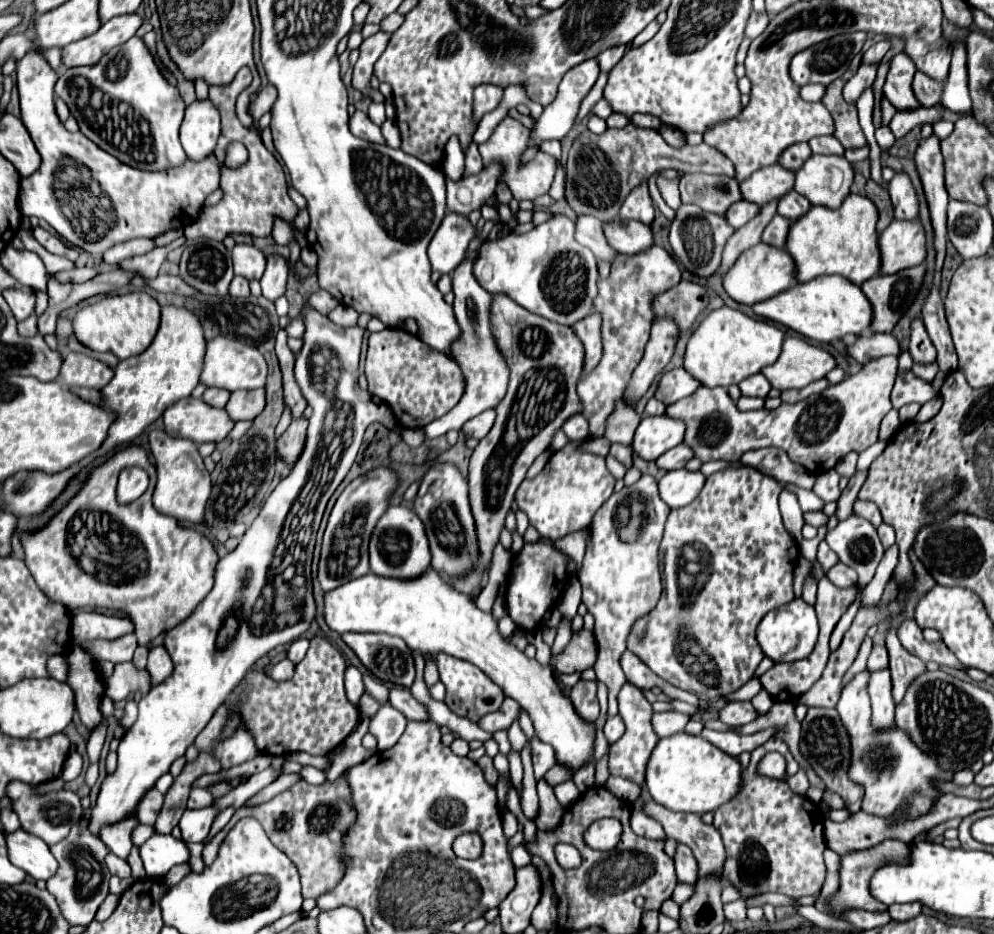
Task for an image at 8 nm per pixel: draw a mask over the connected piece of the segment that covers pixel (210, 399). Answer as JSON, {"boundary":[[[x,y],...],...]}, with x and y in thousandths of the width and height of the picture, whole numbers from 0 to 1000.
{"boundary":[[[209,415],[205,420],[205,430],[215,435],[215,437],[225,437],[227,430],[231,428],[231,420],[229,418],[221,418],[221,415]]]}

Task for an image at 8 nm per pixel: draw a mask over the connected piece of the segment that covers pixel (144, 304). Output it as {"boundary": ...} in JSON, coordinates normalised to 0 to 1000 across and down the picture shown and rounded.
{"boundary":[[[149,313],[113,315],[87,330],[74,338],[74,360],[97,377],[113,377],[121,385],[143,379],[157,360],[161,347],[161,325]]]}

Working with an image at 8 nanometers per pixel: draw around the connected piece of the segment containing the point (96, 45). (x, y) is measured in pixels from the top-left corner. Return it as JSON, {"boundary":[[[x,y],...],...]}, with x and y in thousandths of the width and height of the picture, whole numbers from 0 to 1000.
{"boundary":[[[139,15],[117,17],[115,21],[103,26],[97,36],[64,49],[62,66],[68,73],[97,69],[107,56],[111,56],[111,51],[129,45],[141,28],[143,28],[143,19]]]}

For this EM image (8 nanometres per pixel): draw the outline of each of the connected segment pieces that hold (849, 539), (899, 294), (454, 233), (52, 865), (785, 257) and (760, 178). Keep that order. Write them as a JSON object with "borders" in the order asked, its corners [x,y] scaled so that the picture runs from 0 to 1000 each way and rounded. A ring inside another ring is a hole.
{"borders":[[[[873,557],[843,559],[843,563],[831,572],[831,580],[851,606],[863,612],[865,625],[877,621],[889,587],[881,565]]],[[[920,285],[901,293],[887,293],[871,300],[867,313],[873,317],[879,330],[877,353],[897,355],[911,330],[915,330],[930,304],[932,285]]],[[[451,227],[431,263],[435,289],[441,289],[443,293],[457,291],[459,285],[467,278],[467,270],[477,251],[479,244],[473,242],[471,233],[457,231],[455,227]]],[[[22,887],[6,895],[8,916],[14,927],[26,931],[34,942],[48,942],[56,936],[58,923],[44,899],[30,895]]],[[[763,259],[759,266],[753,266],[751,270],[746,270],[746,274],[740,278],[740,283],[728,293],[728,308],[734,315],[734,319],[738,319],[744,325],[761,325],[767,321],[773,321],[785,313],[791,313],[793,308],[797,308],[799,304],[803,304],[801,300],[801,281],[797,278],[797,274],[781,263]]],[[[781,173],[759,184],[753,193],[744,197],[744,201],[751,214],[769,221],[773,216],[785,214],[791,206],[795,206],[799,201],[799,193],[801,186]]]]}

